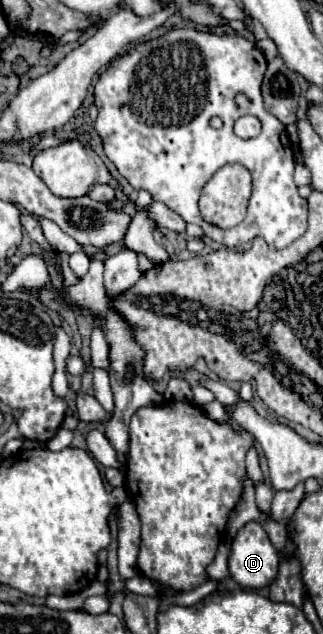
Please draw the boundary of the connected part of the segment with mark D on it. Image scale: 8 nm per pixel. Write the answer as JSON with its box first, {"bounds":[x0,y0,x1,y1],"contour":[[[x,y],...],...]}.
{"bounds":[230,522,280,588],"contour":[[[258,522],[242,526],[232,542],[230,576],[246,588],[264,588],[276,580],[280,556]]]}

